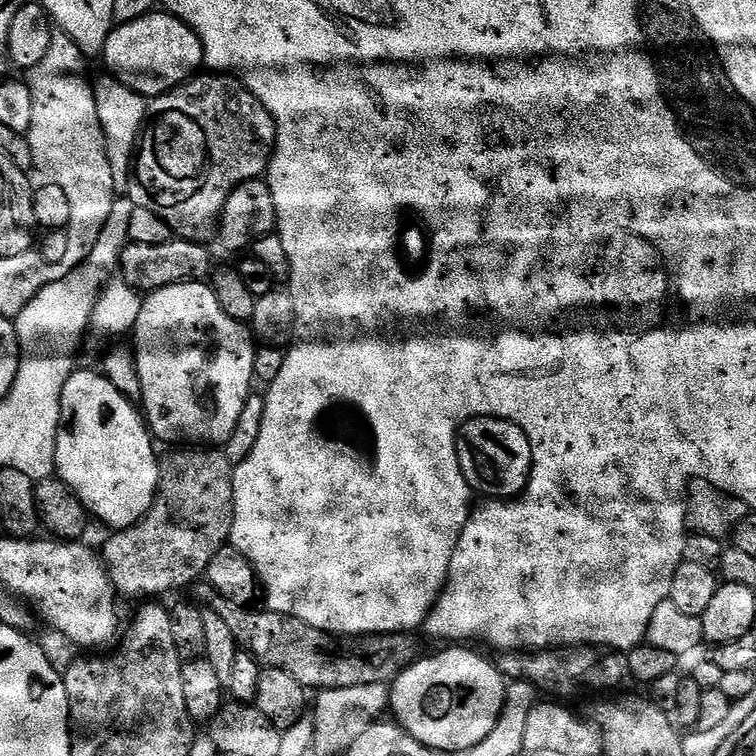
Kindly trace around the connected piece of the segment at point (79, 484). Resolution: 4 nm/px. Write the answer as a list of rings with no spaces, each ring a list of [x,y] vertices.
[[[80,370],[73,371],[72,375],[68,377],[68,381],[62,386],[62,394],[60,395],[60,424],[56,428],[56,467],[54,469],[55,475],[66,486],[70,486],[70,490],[76,497],[78,497],[85,508],[93,517],[96,516],[104,524],[109,524],[109,529],[119,530],[121,528],[129,528],[134,526],[140,519],[147,514],[150,506],[156,497],[156,491],[160,485],[160,460],[156,456],[157,445],[154,443],[154,437],[148,431],[147,423],[142,415],[141,409],[136,408],[127,400],[129,398],[123,391],[115,389],[110,381],[105,378],[99,371],[96,372],[80,372]]]

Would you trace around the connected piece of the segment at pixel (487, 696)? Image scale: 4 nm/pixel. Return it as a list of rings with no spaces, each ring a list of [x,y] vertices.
[[[450,646],[436,656],[422,656],[406,671],[400,673],[398,679],[390,684],[390,712],[396,716],[395,723],[399,724],[413,736],[422,746],[431,748],[433,753],[448,752],[454,754],[458,750],[466,750],[476,746],[486,738],[502,713],[504,694],[507,687],[504,676],[489,659],[474,652],[470,646]]]

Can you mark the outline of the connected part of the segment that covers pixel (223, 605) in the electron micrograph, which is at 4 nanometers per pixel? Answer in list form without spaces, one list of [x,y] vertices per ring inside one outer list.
[[[200,582],[195,585],[195,599],[201,605],[210,606],[218,614],[218,618],[222,618],[222,622],[226,622],[228,629],[234,633],[237,645],[243,651],[249,652],[260,665],[274,670],[286,670],[286,674],[291,674],[293,678],[298,678],[298,682],[305,690],[323,690],[330,688],[363,686],[366,683],[377,683],[376,676],[376,643],[377,637],[374,636],[353,636],[351,638],[341,638],[333,636],[330,632],[323,632],[314,626],[310,626],[306,622],[302,622],[293,616],[286,614],[278,614],[277,612],[269,612],[261,610],[256,612],[255,607],[243,608],[242,606],[234,606],[234,602],[226,602],[226,598],[216,595],[206,582]]]

